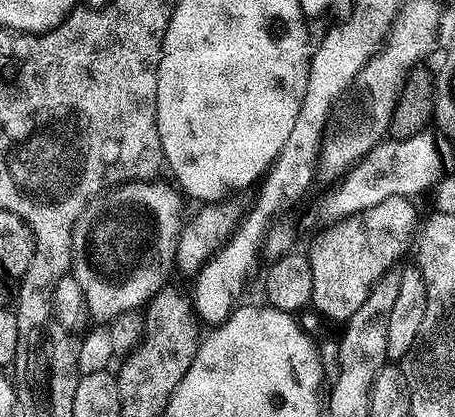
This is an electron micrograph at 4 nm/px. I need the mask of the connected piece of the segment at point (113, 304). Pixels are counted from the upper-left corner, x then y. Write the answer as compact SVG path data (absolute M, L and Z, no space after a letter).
M141 181L128 186L104 215L97 216L84 229L83 235L81 231L74 236L73 279L75 275L78 294L85 297L92 320L110 321L126 311L146 308L152 297L164 290L163 282L171 267L173 271L176 266L175 250L185 222L185 199L170 182L159 182Z

